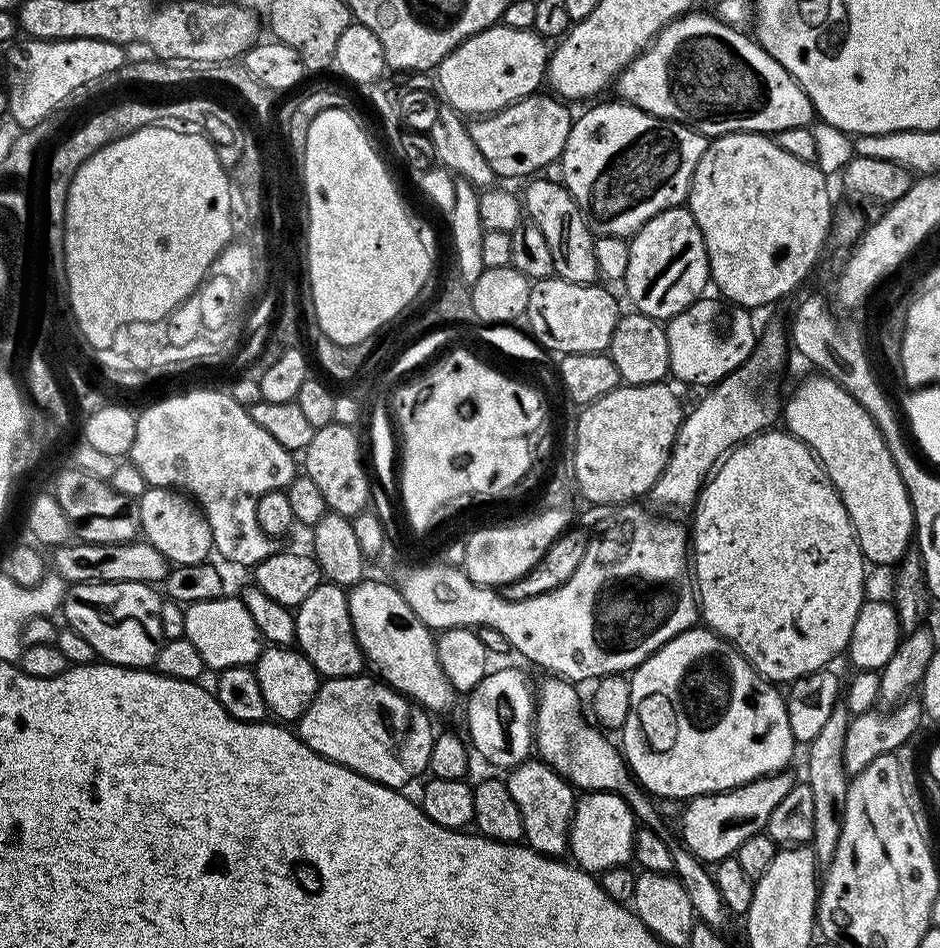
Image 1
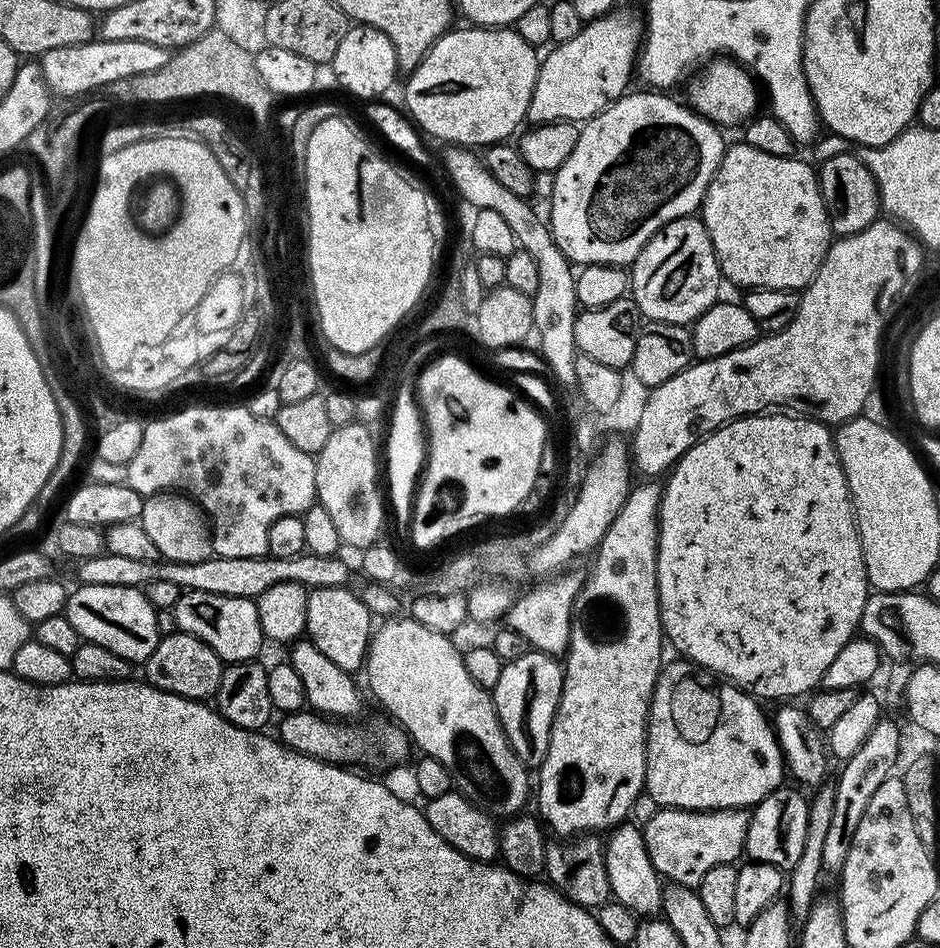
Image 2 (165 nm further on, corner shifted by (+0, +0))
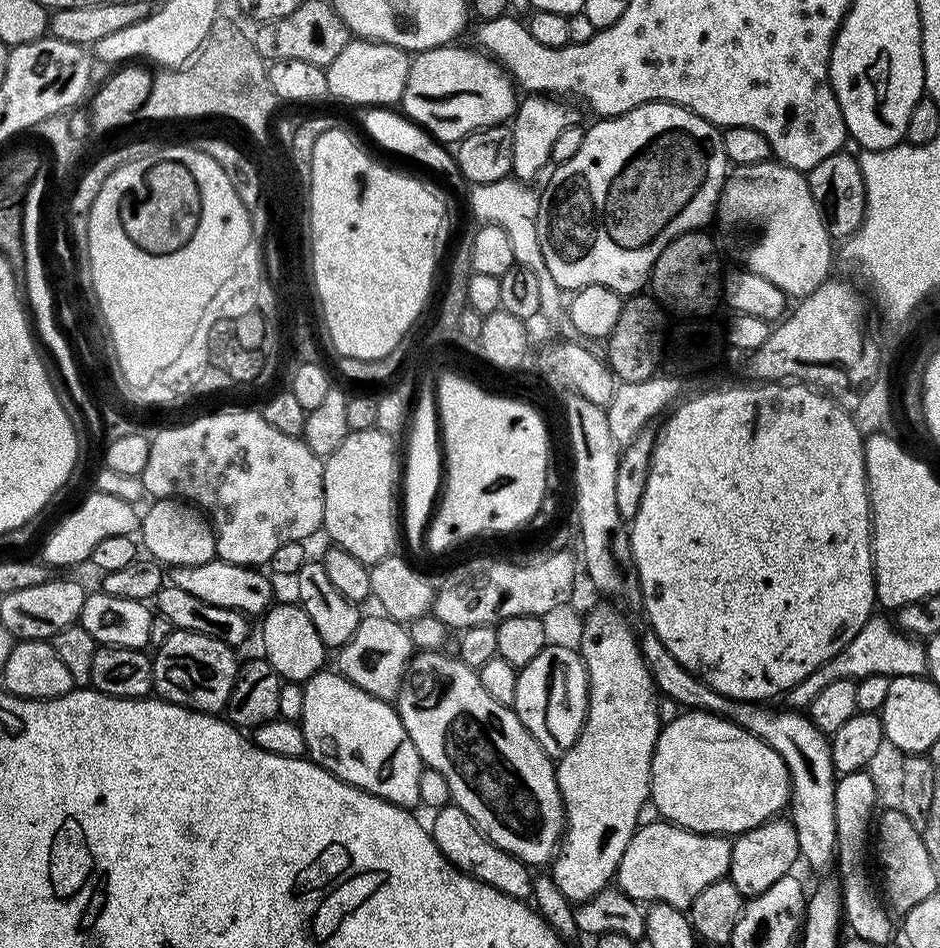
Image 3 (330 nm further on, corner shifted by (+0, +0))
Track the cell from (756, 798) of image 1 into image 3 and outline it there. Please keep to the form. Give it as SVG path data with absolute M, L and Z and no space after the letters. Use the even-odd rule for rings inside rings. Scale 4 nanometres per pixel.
M659 818L651 822L650 825L642 825L637 827L636 833L630 838L630 846L626 846L626 854L622 854L622 862L618 866L614 880L621 892L625 892L631 900L637 902L655 902L657 904L669 904L675 908L686 910L694 902L694 898L698 898L698 894L702 894L702 890L706 890L706 886L710 886L710 882L718 882L725 879L728 875L728 867L730 866L730 854L732 853L732 840L726 836L718 836L711 832L691 832L688 828L680 828L677 824L669 824L667 820Z

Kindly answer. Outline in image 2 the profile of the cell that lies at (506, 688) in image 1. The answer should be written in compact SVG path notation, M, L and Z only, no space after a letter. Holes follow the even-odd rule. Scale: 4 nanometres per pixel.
M529 650L522 658L505 664L498 686L491 689L496 713L506 738L525 768L539 769L550 746L550 730L564 685L561 661L544 652Z

